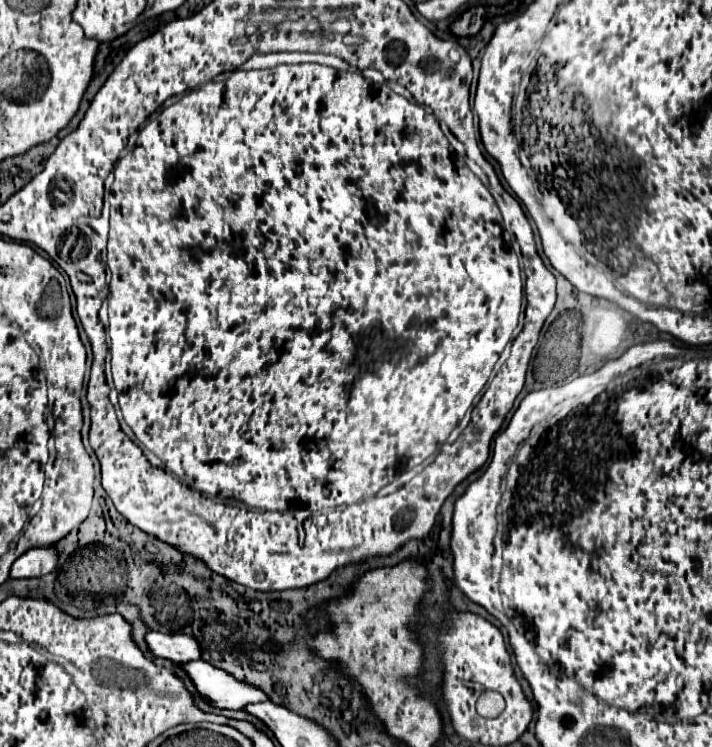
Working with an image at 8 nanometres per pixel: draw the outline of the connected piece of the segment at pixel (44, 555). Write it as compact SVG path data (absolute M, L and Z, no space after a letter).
M33 548L15 560L11 578L41 578L55 568L55 548Z

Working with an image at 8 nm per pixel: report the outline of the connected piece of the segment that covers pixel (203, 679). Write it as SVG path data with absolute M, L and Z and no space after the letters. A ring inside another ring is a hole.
M193 660L185 664L177 664L177 666L185 670L185 674L191 678L199 696L205 698L215 708L239 710L247 704L267 700L259 688L235 680L225 670L219 670L203 660Z

